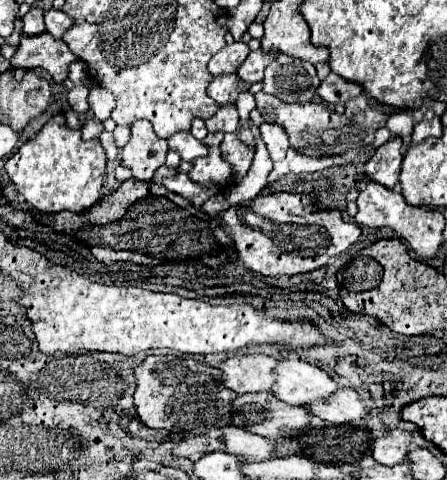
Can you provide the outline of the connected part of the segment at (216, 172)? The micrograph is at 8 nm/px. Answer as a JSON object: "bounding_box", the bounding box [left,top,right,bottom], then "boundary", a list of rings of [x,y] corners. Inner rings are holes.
{"bounding_box":[189,134,233,194],"boundary":[[[207,134],[207,138],[203,140],[205,146],[209,146],[207,156],[193,160],[193,170],[189,172],[189,178],[197,184],[201,184],[203,188],[207,188],[209,184],[215,184],[215,188],[225,194],[233,184],[233,170],[231,164],[223,160],[223,152],[221,152],[221,142],[223,142],[223,134]]]}

